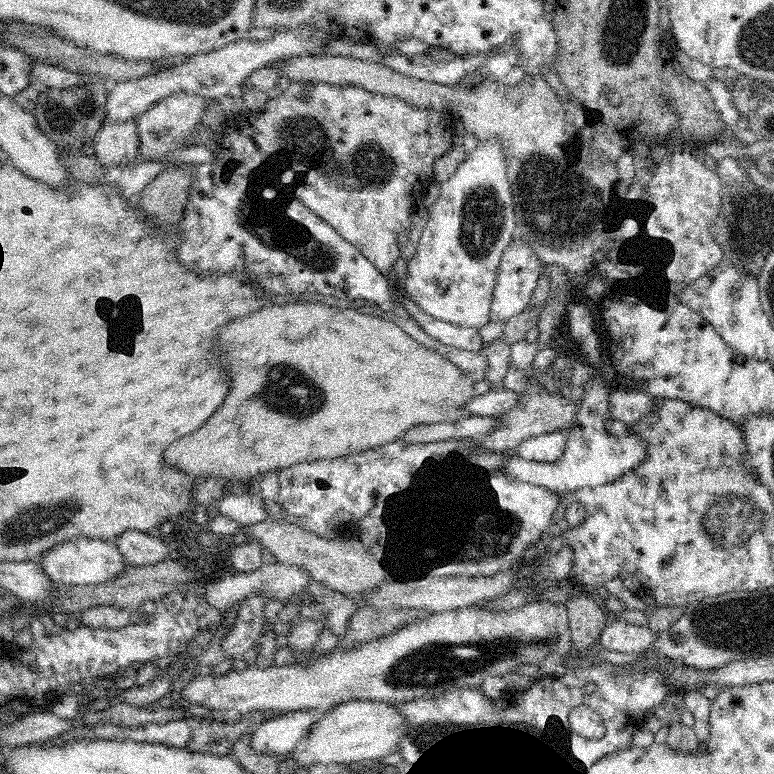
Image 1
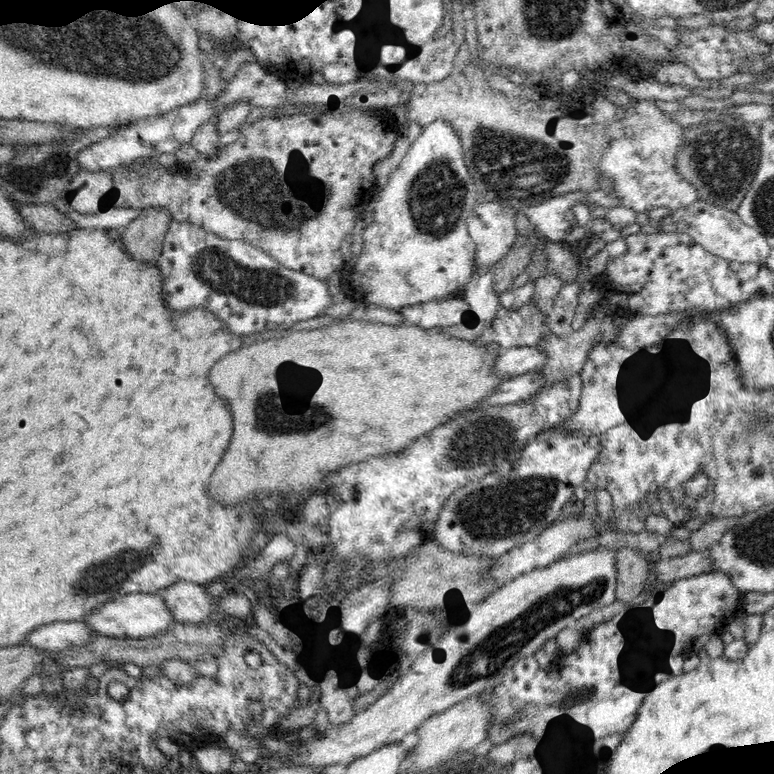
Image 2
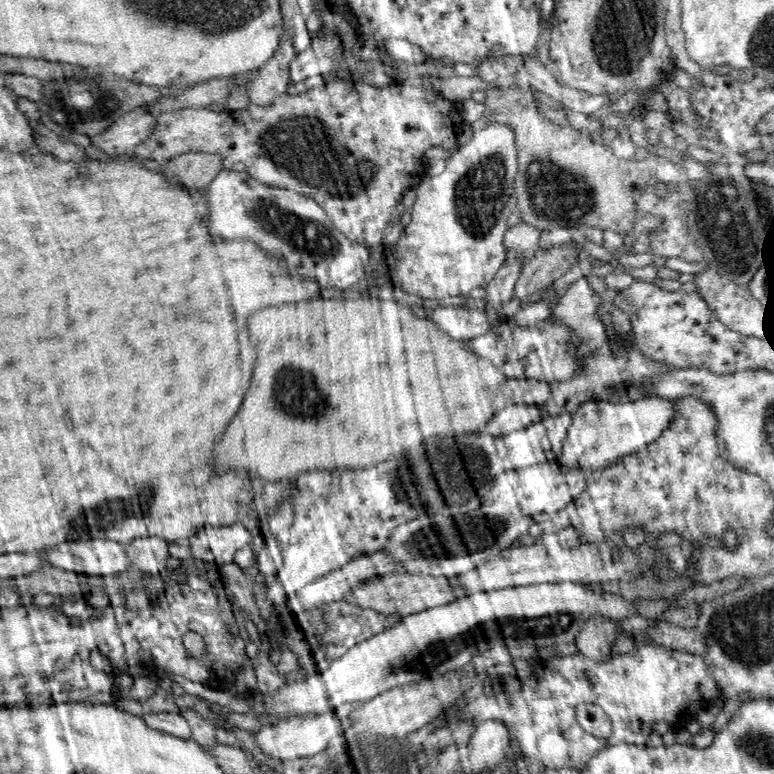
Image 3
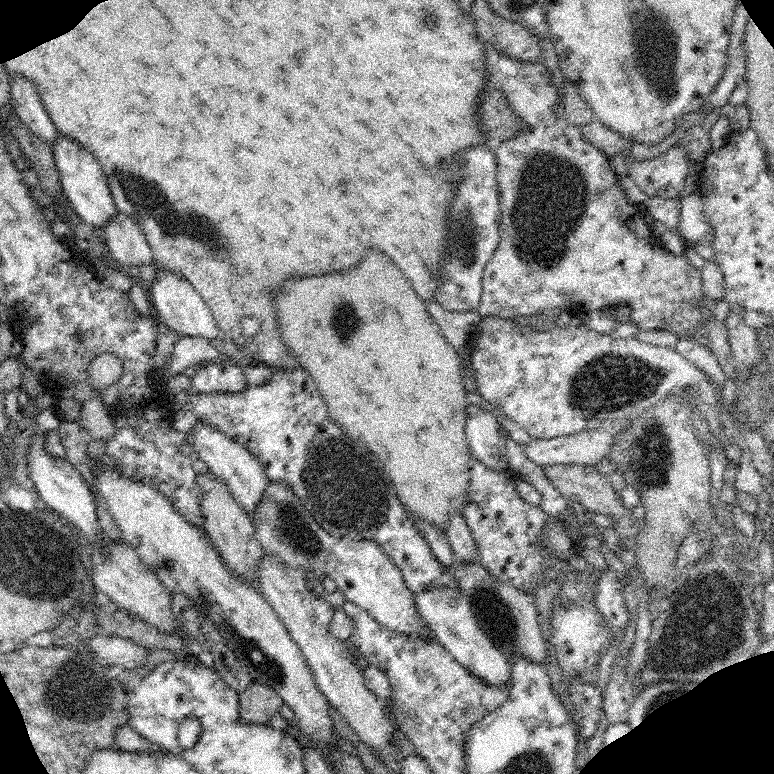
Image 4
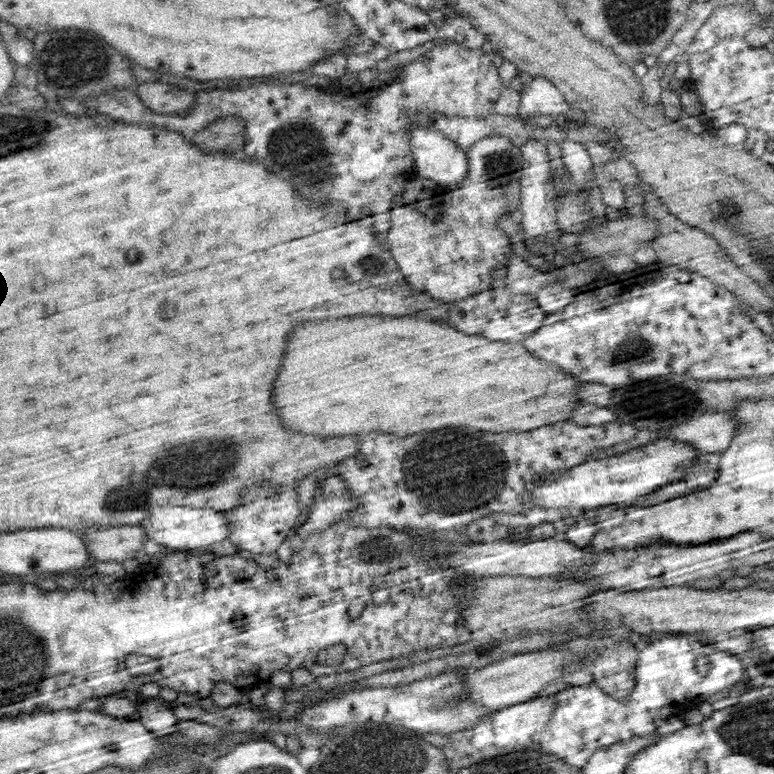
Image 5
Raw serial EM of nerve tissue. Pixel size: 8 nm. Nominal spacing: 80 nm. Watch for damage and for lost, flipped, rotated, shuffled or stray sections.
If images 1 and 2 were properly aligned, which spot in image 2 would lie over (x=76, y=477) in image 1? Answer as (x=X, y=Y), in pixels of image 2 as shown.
(x=118, y=534)

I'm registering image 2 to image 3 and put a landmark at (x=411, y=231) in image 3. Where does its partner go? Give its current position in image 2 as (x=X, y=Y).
(x=367, y=249)

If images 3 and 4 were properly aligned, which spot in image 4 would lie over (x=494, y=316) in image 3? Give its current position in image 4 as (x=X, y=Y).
(x=501, y=460)

